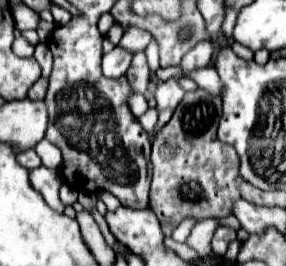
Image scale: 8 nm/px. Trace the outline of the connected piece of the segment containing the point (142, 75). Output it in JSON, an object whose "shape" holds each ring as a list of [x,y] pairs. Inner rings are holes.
{"shape":[[[137,53],[127,69],[127,81],[131,85],[131,89],[135,93],[145,95],[147,87],[149,87],[149,69],[147,69],[147,61],[145,61],[145,53]]]}

